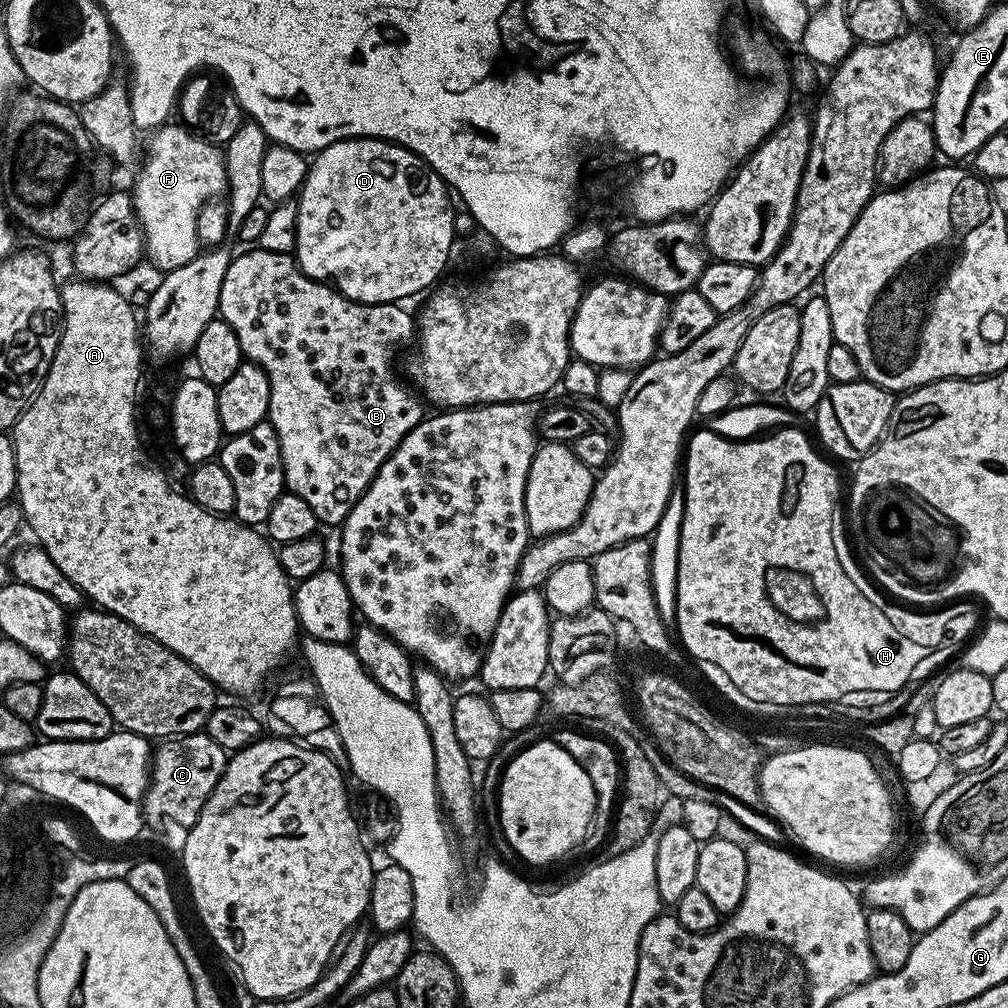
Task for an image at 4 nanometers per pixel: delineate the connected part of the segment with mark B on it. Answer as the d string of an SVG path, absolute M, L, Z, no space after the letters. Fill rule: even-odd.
M252 246L244 251L248 252L242 253L241 256L233 255L228 261L226 278L222 278L219 319L225 320L230 326L230 330L234 330L234 334L238 334L241 357L249 364L258 364L268 376L270 406L268 407L267 423L272 424L274 434L278 434L278 446L282 450L282 466L284 467L284 482L287 491L298 494L298 498L302 498L302 502L309 504L310 510L314 510L317 521L321 525L343 525L344 520L350 514L350 510L358 502L358 498L362 498L362 494L378 474L382 462L386 462L386 458L399 446L402 438L406 438L406 434L410 434L410 430L414 430L414 426L418 426L420 421L425 419L425 405L422 403L421 397L416 394L411 396L404 389L403 382L396 377L395 370L388 365L392 360L392 351L399 344L413 339L418 328L417 321L414 319L413 313L411 316L399 303L360 304L348 296L343 296L342 293L336 291L333 285L327 282L311 280L309 276L305 276L299 264L289 253L266 250L259 246Z

